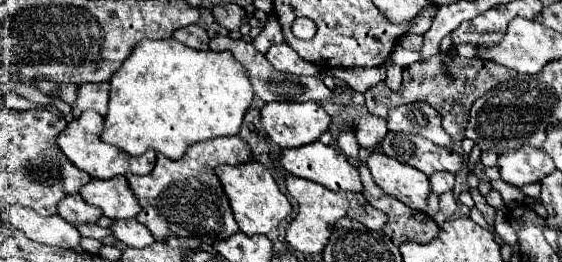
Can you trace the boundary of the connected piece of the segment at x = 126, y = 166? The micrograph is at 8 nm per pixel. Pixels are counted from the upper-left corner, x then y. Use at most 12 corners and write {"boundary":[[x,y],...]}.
{"boundary":[[86,111],[58,147],[90,177],[148,175],[156,153],[138,157],[102,141],[104,117]]}

